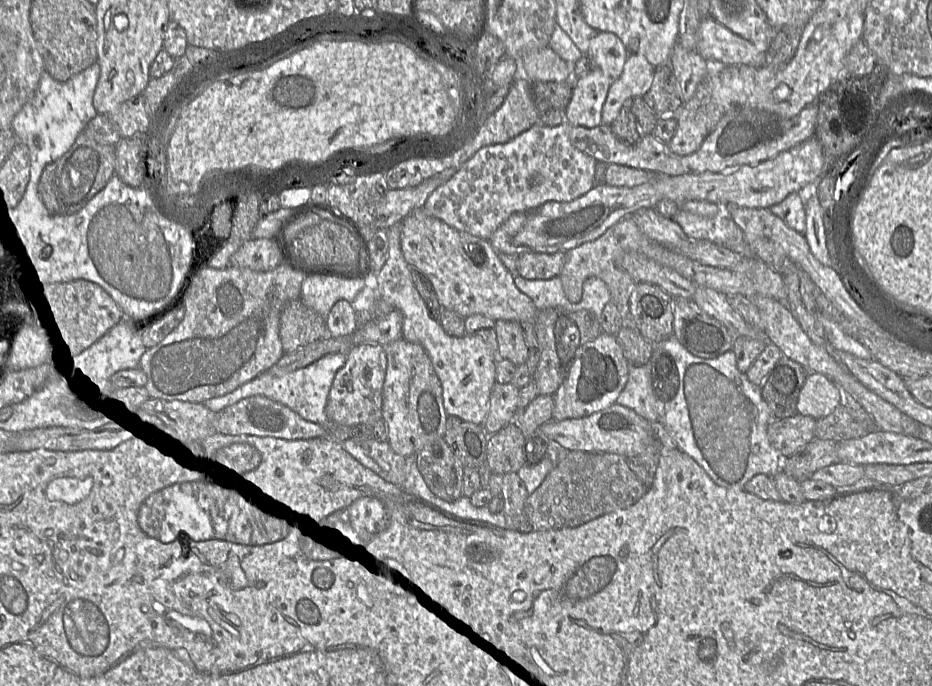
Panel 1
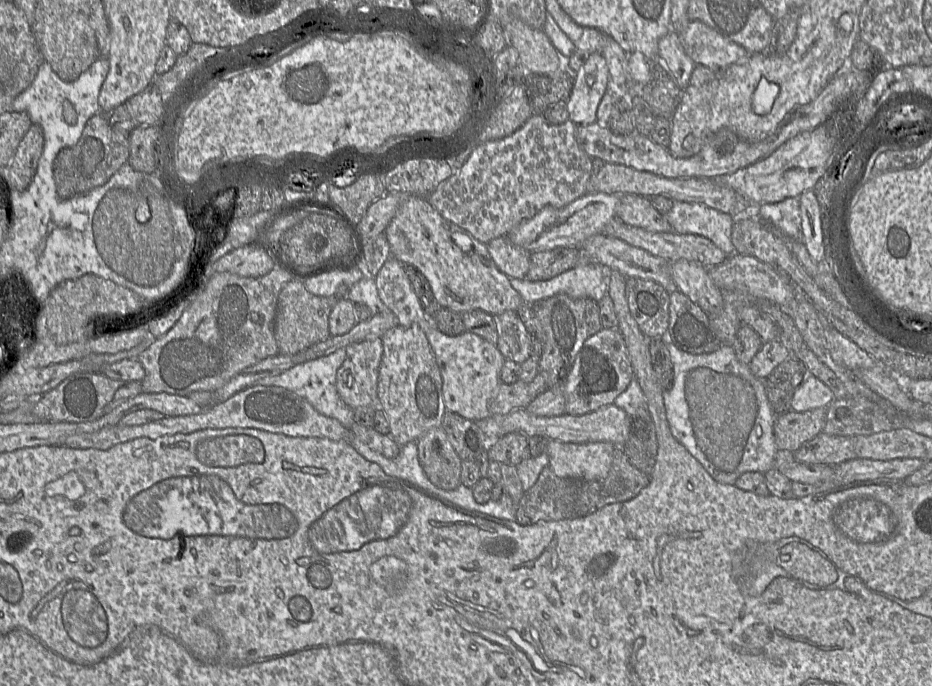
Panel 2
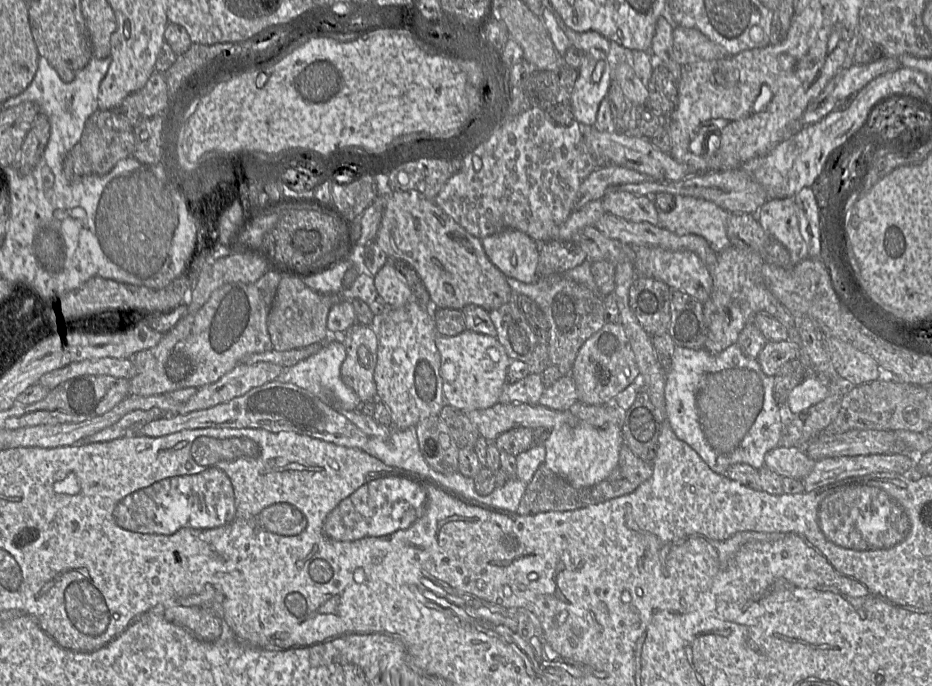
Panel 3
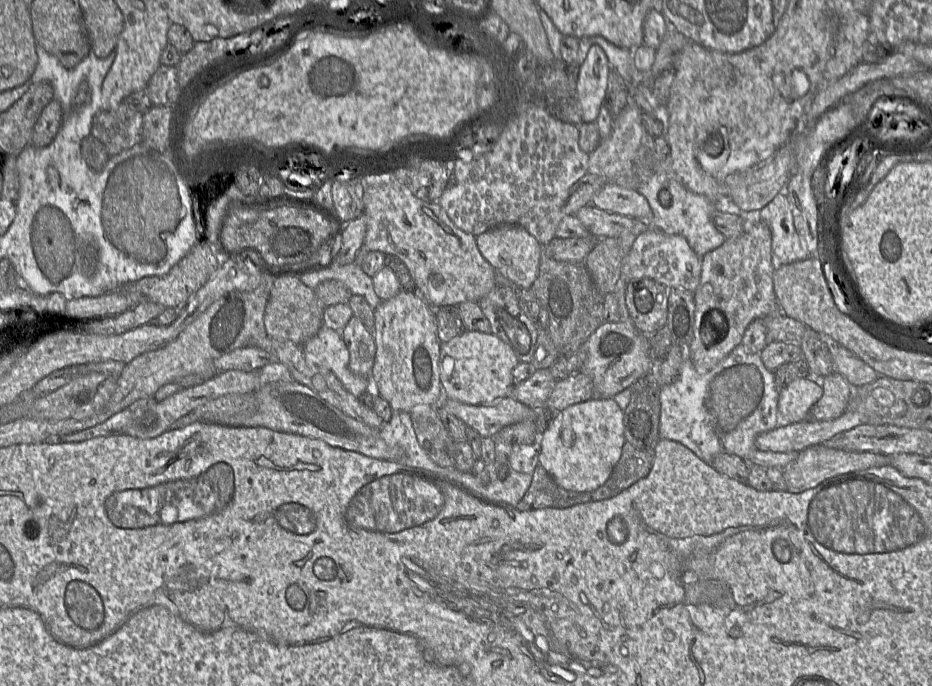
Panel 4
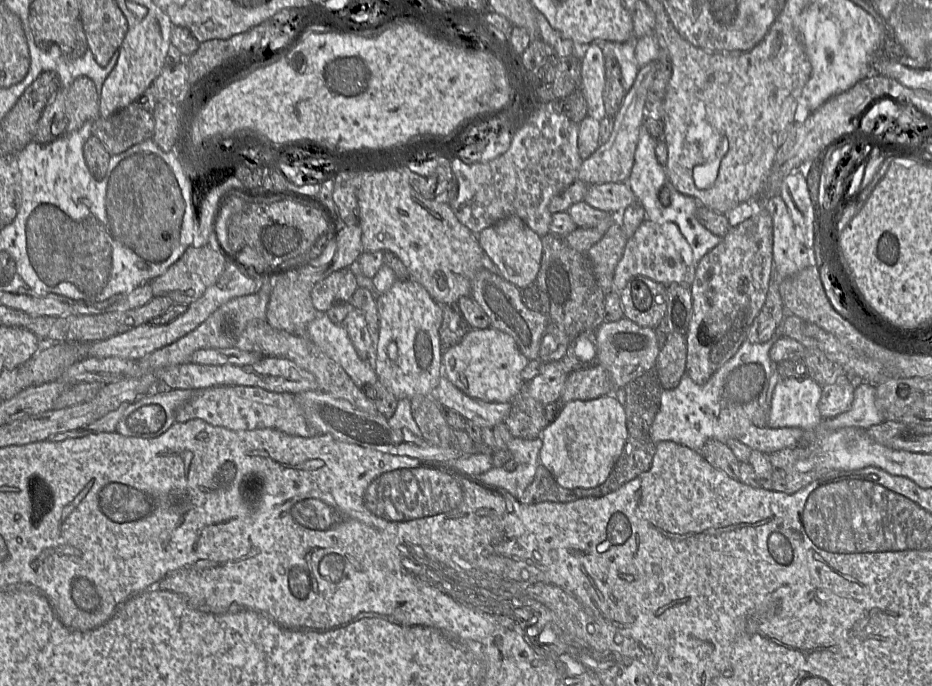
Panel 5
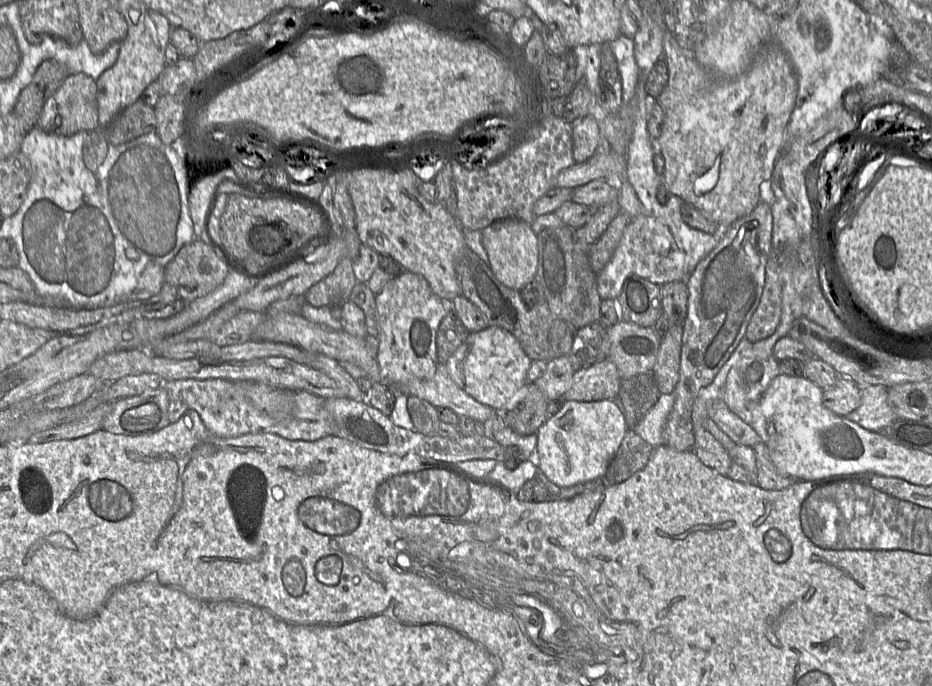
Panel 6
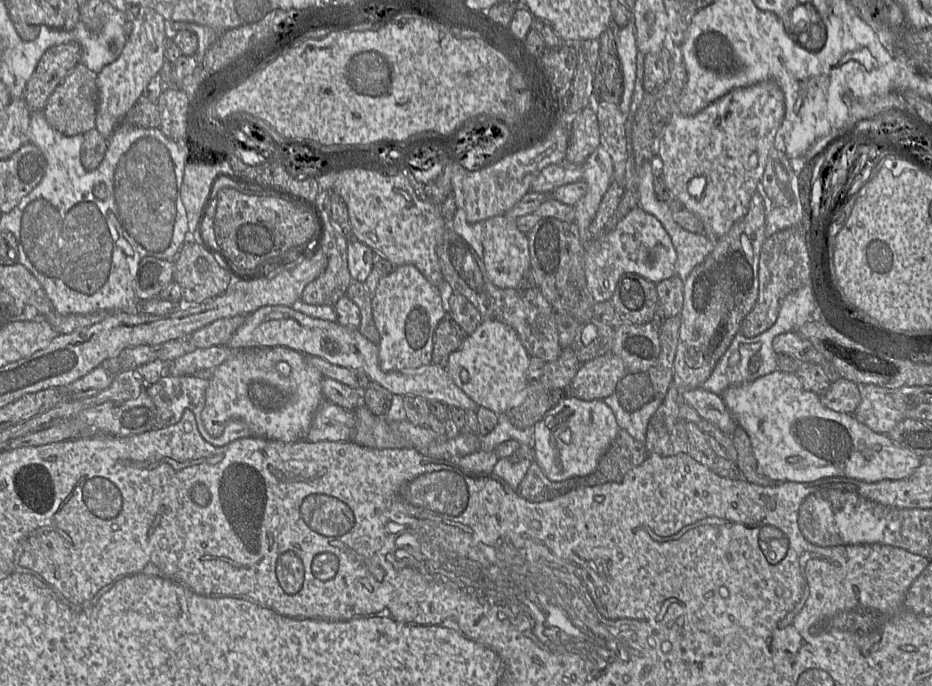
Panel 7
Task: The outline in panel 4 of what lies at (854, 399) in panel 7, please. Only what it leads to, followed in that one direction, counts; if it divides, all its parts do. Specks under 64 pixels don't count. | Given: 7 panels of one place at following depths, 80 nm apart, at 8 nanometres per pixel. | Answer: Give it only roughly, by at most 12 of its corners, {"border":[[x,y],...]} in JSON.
{"border":[[839,373],[821,379],[823,395],[811,408],[811,421],[840,417],[853,386]]}

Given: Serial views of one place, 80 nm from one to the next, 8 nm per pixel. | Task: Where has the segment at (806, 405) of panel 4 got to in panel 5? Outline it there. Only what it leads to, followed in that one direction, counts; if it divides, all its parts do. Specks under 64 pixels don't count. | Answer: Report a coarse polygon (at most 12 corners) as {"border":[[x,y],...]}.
{"border":[[779,379],[767,427],[818,429],[822,388]]}

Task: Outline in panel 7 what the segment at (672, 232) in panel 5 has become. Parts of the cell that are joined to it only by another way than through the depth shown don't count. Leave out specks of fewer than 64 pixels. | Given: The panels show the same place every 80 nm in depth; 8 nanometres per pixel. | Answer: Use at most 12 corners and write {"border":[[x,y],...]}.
{"border":[[636,206],[585,245],[587,286],[610,301],[622,275],[676,275],[661,222]]}

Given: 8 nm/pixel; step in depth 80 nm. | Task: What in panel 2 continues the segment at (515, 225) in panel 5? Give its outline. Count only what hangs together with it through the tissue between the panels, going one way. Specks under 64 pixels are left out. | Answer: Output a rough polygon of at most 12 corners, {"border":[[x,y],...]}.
{"border":[[508,236],[487,250],[509,278],[526,279],[531,253]]}

